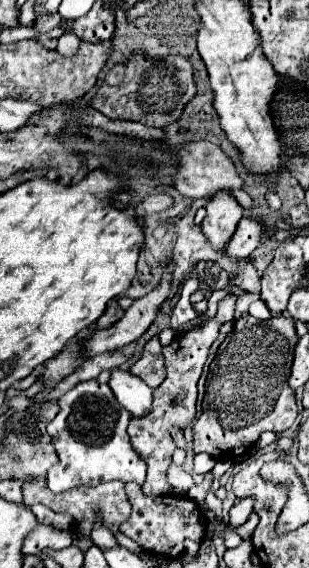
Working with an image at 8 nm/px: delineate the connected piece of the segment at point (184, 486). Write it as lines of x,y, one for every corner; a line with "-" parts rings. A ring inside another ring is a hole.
171,463
169,471
167,471
167,483
169,483
173,489
177,489
177,491
187,491
191,485
195,485
193,479
191,479
191,475
185,473
185,471
183,471
179,465
175,465
175,463

